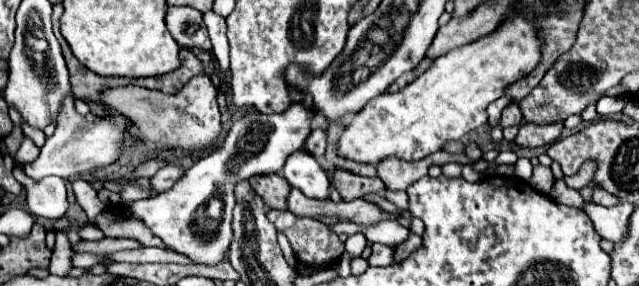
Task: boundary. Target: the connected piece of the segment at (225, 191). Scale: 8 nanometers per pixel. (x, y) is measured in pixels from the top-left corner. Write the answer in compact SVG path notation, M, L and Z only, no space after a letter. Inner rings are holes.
M292 103L284 113L274 115L262 115L262 113L248 113L246 117L238 119L222 145L208 153L206 157L198 159L174 185L172 189L154 195L152 199L140 199L136 203L130 203L132 215L142 221L156 237L162 239L166 249L172 249L176 253L182 253L190 257L194 263L204 265L216 265L220 259L226 259L230 241L232 241L232 209L234 209L234 183L238 179L248 179L252 175L268 175L278 173L286 161L286 157L294 151L298 151L306 137L310 135L310 123L314 119L316 111L308 103Z

